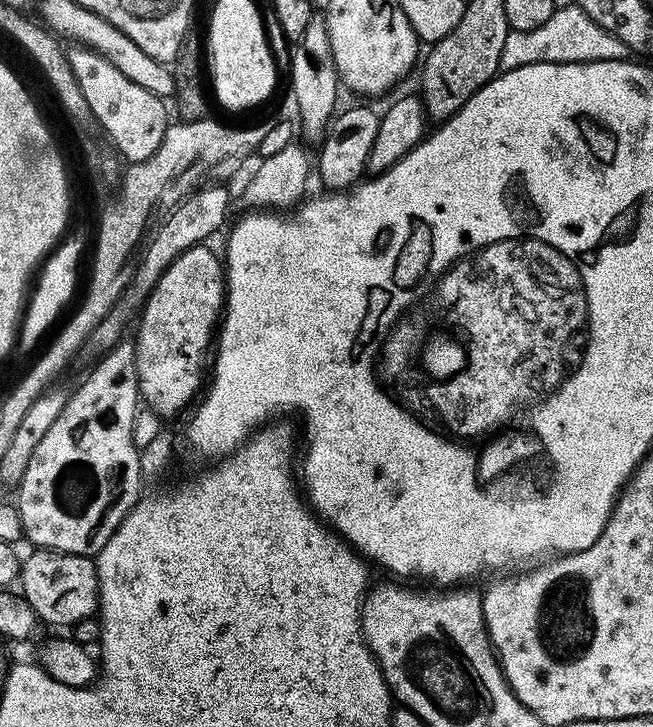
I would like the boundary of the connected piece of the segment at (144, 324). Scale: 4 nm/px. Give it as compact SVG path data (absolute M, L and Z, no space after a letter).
M207 243L195 244L190 250L178 254L178 258L170 262L162 278L158 278L154 290L149 294L148 299L143 301L142 311L139 313L140 329L134 333L134 339L140 398L160 416L168 416L175 408L182 407L187 400L197 399L202 381L206 376L206 369L210 364L210 349L214 344L214 333L217 331L218 321L224 310L226 269L221 257L217 253L215 256L208 247Z

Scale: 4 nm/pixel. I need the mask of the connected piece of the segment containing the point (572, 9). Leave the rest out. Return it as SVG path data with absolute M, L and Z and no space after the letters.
M574 2L565 8L557 8L538 26L535 30L518 30L517 32L509 31L506 38L506 46L502 46L502 58L500 59L501 69L521 68L531 64L581 64L582 62L594 62L595 60L627 60L630 53L628 47L619 40L610 30L598 26L586 10L582 10L579 3Z

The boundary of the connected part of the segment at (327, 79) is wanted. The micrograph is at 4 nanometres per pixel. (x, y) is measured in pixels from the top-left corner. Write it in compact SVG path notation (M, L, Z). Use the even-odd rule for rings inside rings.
M314 14L310 18L310 26L306 26L302 38L295 40L293 48L296 49L292 52L292 96L300 111L298 128L304 131L305 141L316 142L328 131L338 108L336 95L342 92L342 81L336 75L334 54L330 50L330 34L326 30L323 15Z

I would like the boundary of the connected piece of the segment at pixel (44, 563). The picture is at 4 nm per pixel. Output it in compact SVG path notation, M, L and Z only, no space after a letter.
M48 548L33 549L32 554L21 561L18 586L21 586L20 594L30 602L35 614L45 624L73 627L82 619L91 618L99 609L100 587L97 584L97 568L95 559L82 555L66 555L58 551L50 551Z

